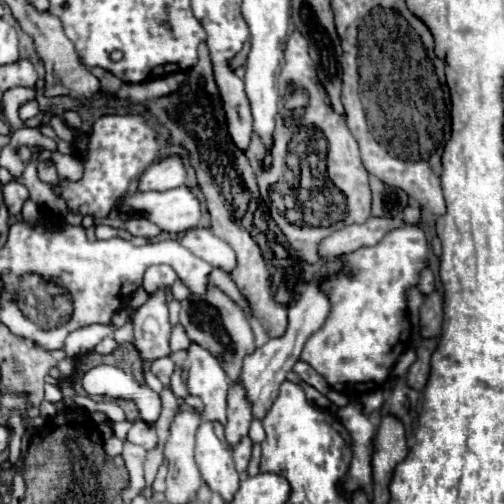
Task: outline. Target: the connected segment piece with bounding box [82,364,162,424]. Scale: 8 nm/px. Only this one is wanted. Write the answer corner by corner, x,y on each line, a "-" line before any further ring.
100,364
88,370
82,378
82,386
90,396
134,400
138,416
146,424
154,424
160,418
160,408
162,408
160,394
154,392
146,382
136,380
130,372
118,366

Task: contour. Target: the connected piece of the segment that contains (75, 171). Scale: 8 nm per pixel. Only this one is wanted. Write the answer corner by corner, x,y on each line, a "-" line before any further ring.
52,152
52,160
58,166
58,176
62,180
78,182
82,178
82,162
76,156
62,156
60,152

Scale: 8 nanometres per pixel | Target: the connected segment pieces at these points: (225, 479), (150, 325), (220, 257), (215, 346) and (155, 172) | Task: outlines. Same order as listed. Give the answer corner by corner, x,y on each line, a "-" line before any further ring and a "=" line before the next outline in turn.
202,422
196,432
196,464
204,482
226,502
232,500
240,476
234,468
232,454
214,434
214,422
=
160,288
150,294
150,300
140,306
132,318
134,322
134,346
138,348
142,360
156,360
170,354
170,322
166,290
=
192,228
184,232
180,238
180,244
188,248
194,256
226,272
230,272
236,266
234,250
224,240
216,238
208,228
=
208,284
204,294
190,294
186,300
180,302
180,324
184,326
188,338
194,344
206,348
218,360
224,362
224,368
230,378
240,376
242,360
256,350
254,334
252,328
248,326
248,314
214,284
=
172,156
168,160
162,160
158,164
152,164
138,180
138,190
140,192
164,192
182,186
186,180
186,170
182,166
180,156

